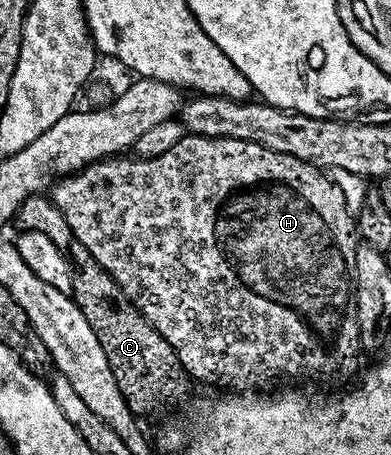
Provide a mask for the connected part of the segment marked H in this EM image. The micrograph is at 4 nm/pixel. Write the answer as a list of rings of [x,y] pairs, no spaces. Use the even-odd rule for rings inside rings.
[[[189,134],[179,140],[173,148],[164,152],[163,155],[155,156],[153,159],[143,159],[136,156],[112,156],[93,162],[74,174],[62,177],[52,187],[51,197],[53,203],[59,208],[59,212],[63,212],[67,224],[71,224],[71,232],[75,232],[75,240],[79,240],[79,244],[83,244],[83,248],[87,248],[87,252],[91,252],[91,256],[95,256],[95,260],[99,260],[102,268],[117,281],[126,298],[137,307],[137,311],[161,333],[163,340],[167,340],[167,344],[171,344],[171,348],[175,348],[175,352],[181,361],[181,366],[185,369],[190,379],[197,381],[198,378],[201,382],[214,382],[217,386],[225,386],[221,388],[229,392],[253,392],[258,388],[268,387],[265,385],[268,382],[275,381],[276,378],[313,378],[316,374],[321,378],[329,378],[332,374],[339,373],[344,366],[351,365],[357,350],[360,351],[362,349],[361,329],[357,327],[357,311],[353,305],[353,269],[355,268],[355,252],[359,245],[359,235],[355,229],[355,218],[347,210],[347,201],[344,199],[343,192],[329,179],[328,173],[324,169],[312,166],[310,162],[304,162],[295,156],[287,156],[283,152],[271,152],[271,148],[263,148],[263,144],[251,144],[247,140],[204,138],[198,134]]]

